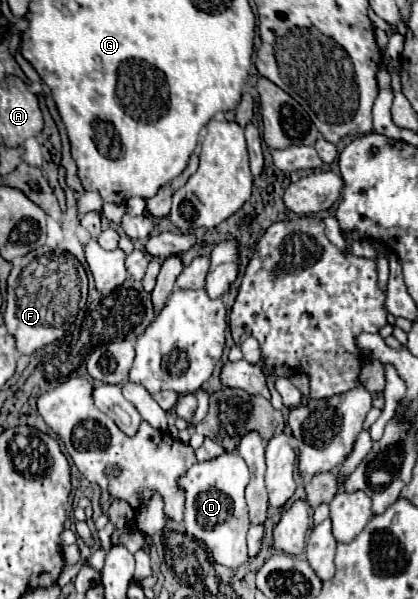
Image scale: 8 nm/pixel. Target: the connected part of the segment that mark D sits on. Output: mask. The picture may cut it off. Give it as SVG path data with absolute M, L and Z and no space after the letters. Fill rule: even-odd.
M222 454L208 462L198 462L182 476L186 492L184 526L186 534L202 540L212 552L214 560L226 568L238 568L248 560L246 532L250 528L244 488L250 480L250 470L238 454Z

